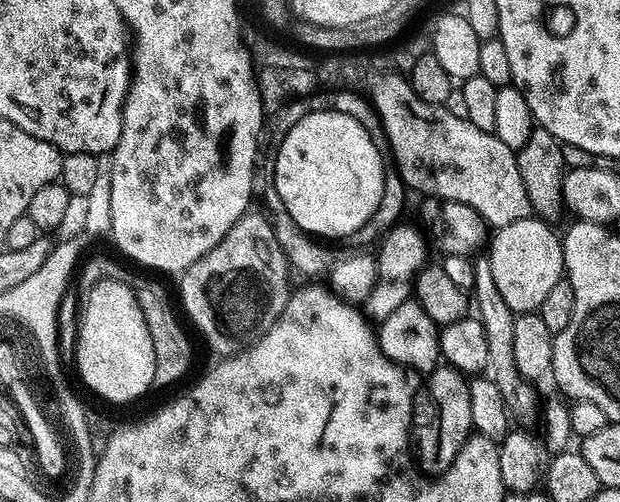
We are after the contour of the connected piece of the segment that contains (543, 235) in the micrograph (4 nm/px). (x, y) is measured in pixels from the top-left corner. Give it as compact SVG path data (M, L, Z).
M530 216L514 221L511 225L499 228L495 235L492 245L488 248L490 264L492 265L492 277L495 278L496 287L500 290L505 304L515 314L529 314L539 310L548 293L551 292L553 285L564 277L565 267L563 265L563 249L561 238L558 233L554 233L545 220Z

